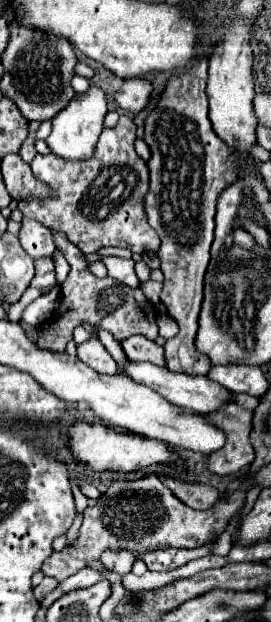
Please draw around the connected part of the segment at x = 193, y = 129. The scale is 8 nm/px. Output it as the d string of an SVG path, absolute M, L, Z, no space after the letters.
M201 59L197 65L187 69L181 75L173 75L159 99L159 107L145 119L145 141L151 147L149 171L151 171L151 189L145 197L145 211L149 217L149 225L157 231L161 239L159 259L161 271L165 273L161 301L169 307L169 315L179 323L179 333L165 343L165 361L173 371L185 371L193 375L207 375L211 367L211 359L201 355L195 347L195 335L199 329L199 313L203 303L203 281L205 271L211 259L211 243L213 243L213 227L215 227L215 203L221 189L237 177L237 161L235 155L225 147L225 143L215 135L211 121L207 117L207 63Z

